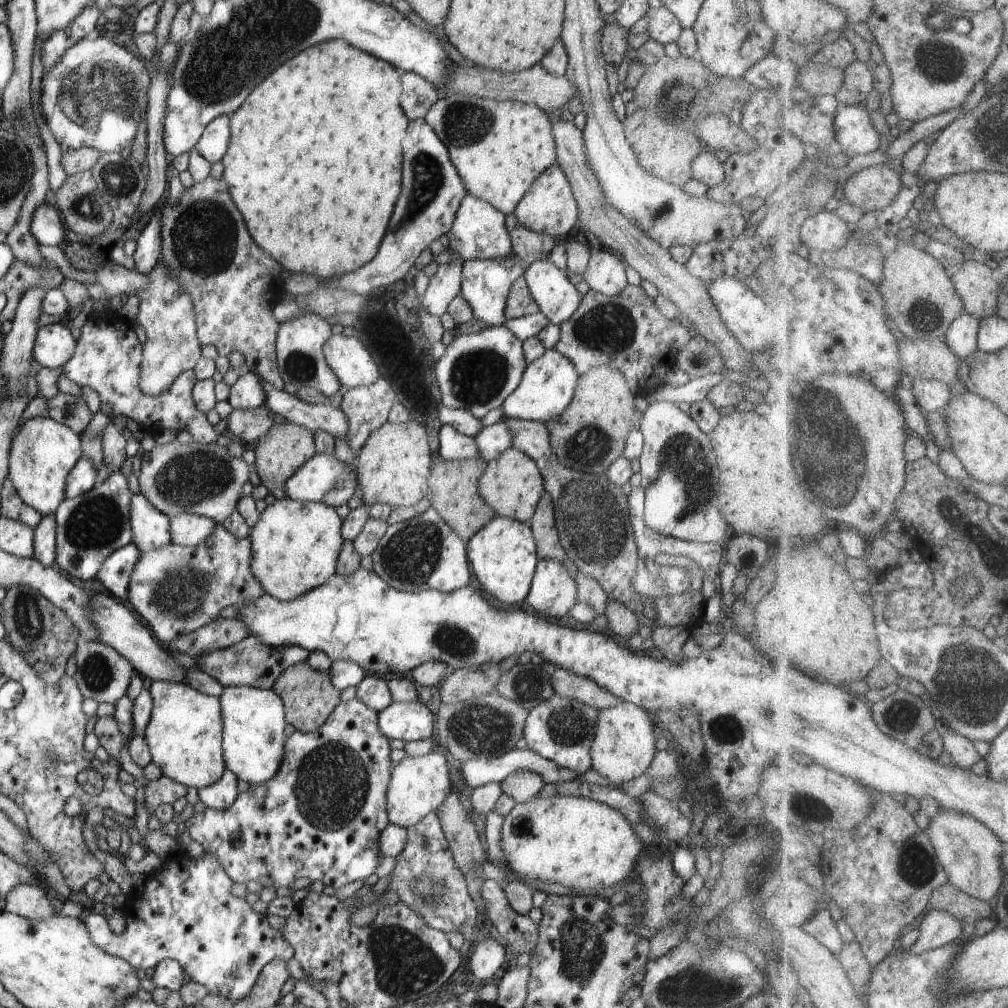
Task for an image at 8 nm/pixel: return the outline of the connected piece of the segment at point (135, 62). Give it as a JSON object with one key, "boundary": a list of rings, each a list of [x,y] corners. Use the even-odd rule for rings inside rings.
{"boundary":[[[100,36],[96,40],[80,40],[62,54],[52,70],[44,70],[40,90],[42,116],[62,153],[81,148],[94,148],[102,153],[120,153],[125,148],[131,148],[132,140],[138,132],[138,124],[146,116],[150,84],[147,61],[136,51],[131,52],[106,36]]]}

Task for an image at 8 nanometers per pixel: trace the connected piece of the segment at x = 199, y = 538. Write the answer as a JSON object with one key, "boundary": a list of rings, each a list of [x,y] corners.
{"boundary":[[[178,514],[170,518],[170,538],[172,543],[181,546],[197,546],[204,542],[214,530],[218,522],[196,514]]]}

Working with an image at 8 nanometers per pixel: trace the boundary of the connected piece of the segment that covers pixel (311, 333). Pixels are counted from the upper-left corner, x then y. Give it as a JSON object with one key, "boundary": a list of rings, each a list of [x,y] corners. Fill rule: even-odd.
{"boundary":[[[300,308],[299,315],[279,324],[276,342],[276,357],[278,358],[278,371],[285,384],[292,384],[299,388],[309,387],[318,390],[330,402],[341,385],[326,364],[322,346],[332,335],[332,325],[326,318]]]}

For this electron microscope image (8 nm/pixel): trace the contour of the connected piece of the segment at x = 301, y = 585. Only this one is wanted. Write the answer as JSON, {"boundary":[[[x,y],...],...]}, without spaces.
{"boundary":[[[290,498],[277,500],[260,513],[249,534],[252,542],[250,568],[264,593],[288,601],[328,582],[336,574],[338,554],[345,542],[342,522],[332,506]]]}

